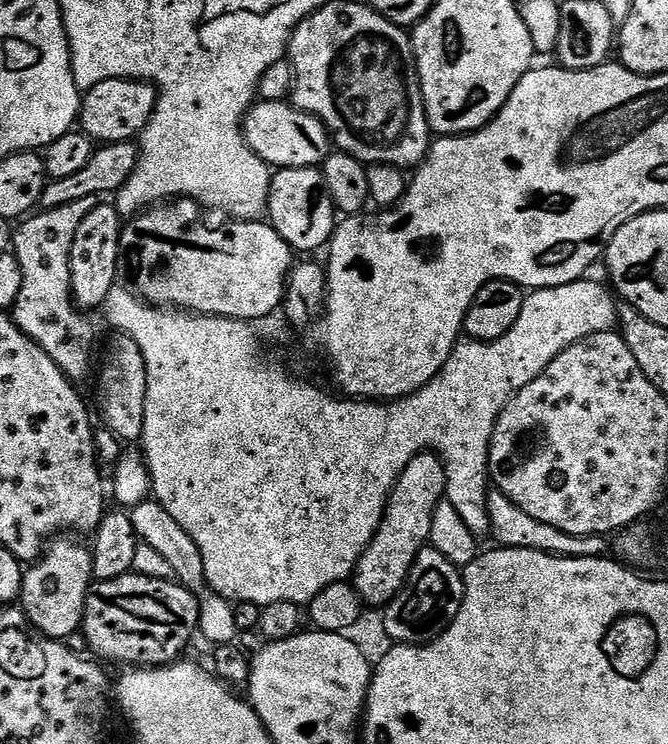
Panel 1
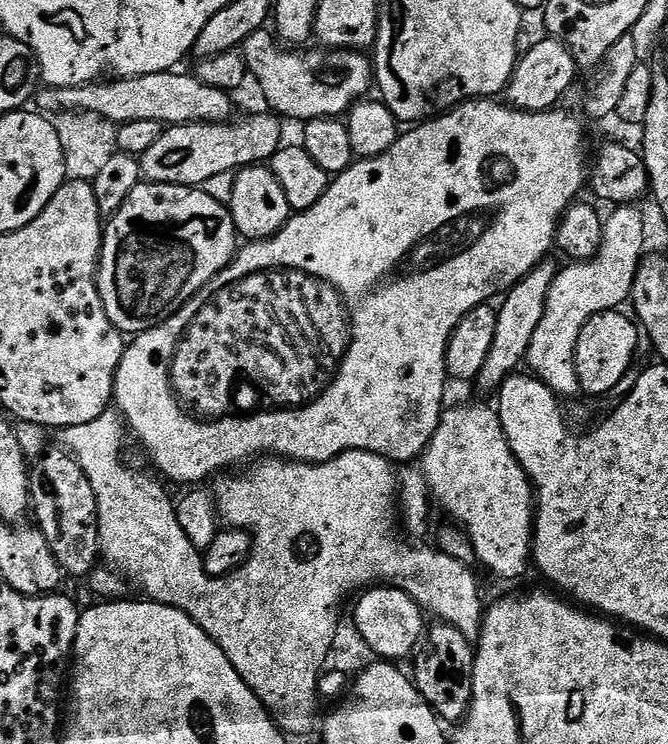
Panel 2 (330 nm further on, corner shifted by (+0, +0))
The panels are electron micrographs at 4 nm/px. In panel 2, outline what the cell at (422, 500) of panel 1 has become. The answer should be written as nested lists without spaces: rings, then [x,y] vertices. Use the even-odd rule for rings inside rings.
[[[551,262],[539,264],[526,278],[522,278],[515,286],[509,288],[506,295],[499,301],[494,326],[494,343],[490,346],[490,354],[486,354],[486,362],[482,365],[480,375],[474,384],[482,391],[499,389],[504,379],[519,373],[528,359],[530,341],[534,339],[534,330],[538,330],[538,322],[542,322],[542,314],[546,312],[546,294],[550,294],[550,286],[554,282],[558,268]]]

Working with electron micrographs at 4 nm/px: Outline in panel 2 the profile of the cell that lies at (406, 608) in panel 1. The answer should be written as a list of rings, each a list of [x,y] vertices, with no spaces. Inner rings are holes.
[[[436,622],[433,625],[425,631],[414,653],[414,683],[441,721],[445,725],[456,726],[467,716],[472,705],[472,671],[476,668],[474,644],[453,624]]]

